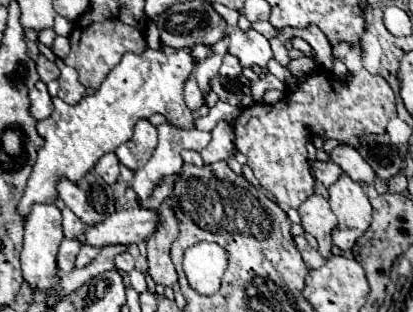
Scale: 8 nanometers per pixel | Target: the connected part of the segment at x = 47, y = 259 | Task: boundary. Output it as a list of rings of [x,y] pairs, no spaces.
[[[35,204],[25,220],[25,240],[21,252],[21,270],[23,278],[31,284],[33,290],[47,290],[57,280],[57,248],[63,242],[61,230],[61,212],[55,204]]]

